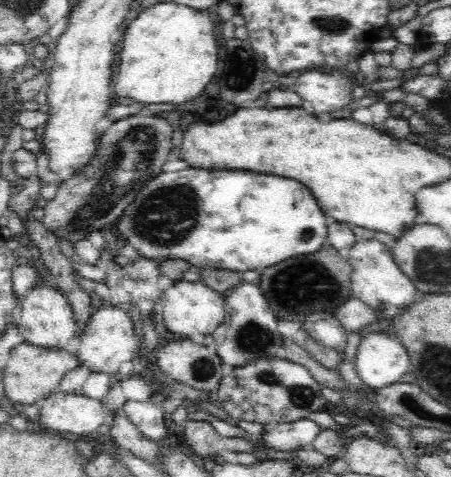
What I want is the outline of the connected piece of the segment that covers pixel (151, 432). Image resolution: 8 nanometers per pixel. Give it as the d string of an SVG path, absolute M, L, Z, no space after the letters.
M152 398L146 401L127 401L124 404L123 414L149 440L161 440L167 434L165 413L153 403Z

